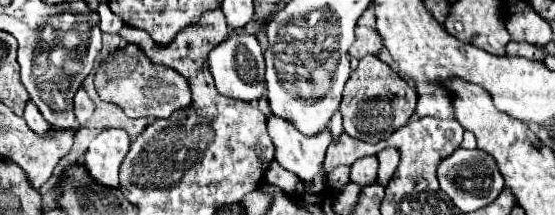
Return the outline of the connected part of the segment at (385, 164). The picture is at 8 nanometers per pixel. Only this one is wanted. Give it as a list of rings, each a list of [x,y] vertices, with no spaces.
[[[384,148],[382,152],[379,152],[378,160],[380,160],[380,172],[378,172],[378,182],[388,182],[390,174],[394,172],[394,168],[398,166],[398,160],[400,160],[400,154],[396,148]]]

